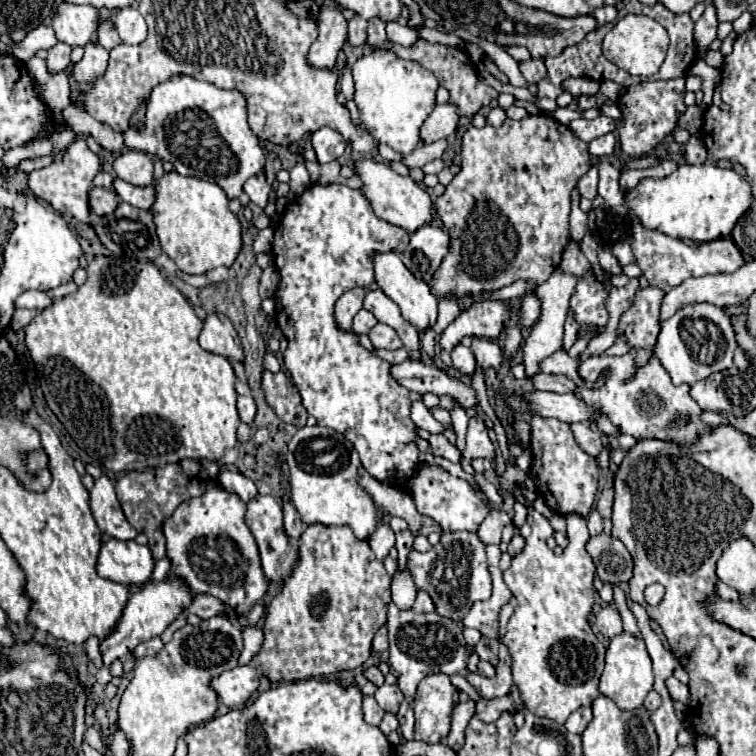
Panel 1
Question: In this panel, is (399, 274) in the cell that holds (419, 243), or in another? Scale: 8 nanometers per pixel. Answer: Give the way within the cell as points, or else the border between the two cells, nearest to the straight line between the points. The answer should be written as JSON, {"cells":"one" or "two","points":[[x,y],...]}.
{"cells":"two","points":[[401,253],[402,262],[406,265],[406,268],[409,268],[410,272],[415,277],[418,277],[418,280],[423,280],[426,284],[431,285]]}

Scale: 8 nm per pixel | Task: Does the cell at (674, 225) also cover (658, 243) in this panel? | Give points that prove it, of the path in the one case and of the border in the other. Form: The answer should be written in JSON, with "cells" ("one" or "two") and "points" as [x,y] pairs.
{"cells":"two","points":[[628,226],[631,226],[633,223],[642,223],[643,227],[654,229],[672,238],[681,238],[688,242],[703,243],[731,237]]}

